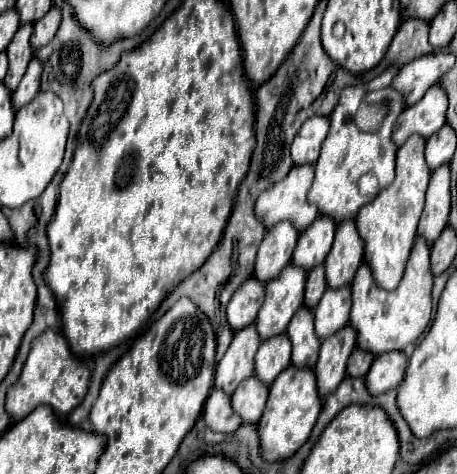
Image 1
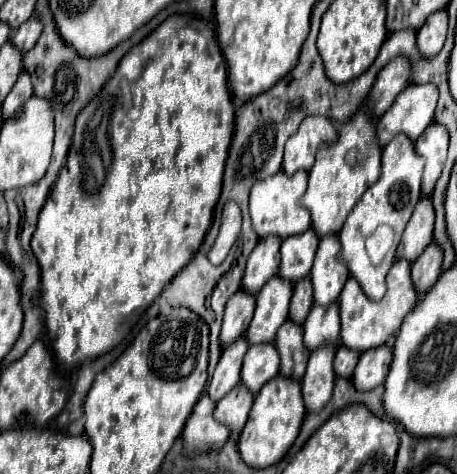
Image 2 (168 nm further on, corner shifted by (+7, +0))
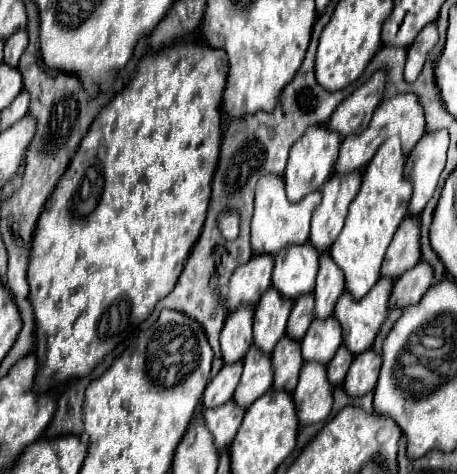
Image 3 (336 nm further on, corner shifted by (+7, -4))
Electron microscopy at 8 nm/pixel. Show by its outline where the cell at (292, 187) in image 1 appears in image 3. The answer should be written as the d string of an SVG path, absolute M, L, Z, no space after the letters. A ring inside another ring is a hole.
M265 175L257 183L255 191L255 213L251 221L251 247L255 253L275 255L289 245L303 245L309 241L309 221L313 209L321 203L321 191L305 195L301 201L291 203L285 197L285 183L277 175Z

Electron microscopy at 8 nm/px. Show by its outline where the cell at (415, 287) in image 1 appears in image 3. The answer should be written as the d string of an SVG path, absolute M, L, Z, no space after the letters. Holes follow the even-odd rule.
M379 279L361 301L355 301L347 291L339 297L333 317L343 329L343 345L353 355L367 351L373 345L373 339L389 311L391 287L393 281Z

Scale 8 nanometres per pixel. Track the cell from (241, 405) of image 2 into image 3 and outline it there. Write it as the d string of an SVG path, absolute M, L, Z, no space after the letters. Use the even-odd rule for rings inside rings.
M227 401L225 405L217 407L217 409L205 409L203 413L203 421L205 427L209 427L211 435L213 435L213 443L217 447L217 451L223 451L225 447L231 445L241 421L243 421L245 409L241 405L237 405L235 401Z

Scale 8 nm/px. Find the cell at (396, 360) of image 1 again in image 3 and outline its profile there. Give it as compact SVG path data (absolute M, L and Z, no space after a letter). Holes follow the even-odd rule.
M367 349L365 353L357 355L347 371L343 389L351 397L359 397L359 395L373 391L373 387L377 383L379 367L381 367L381 355L377 355L373 349Z

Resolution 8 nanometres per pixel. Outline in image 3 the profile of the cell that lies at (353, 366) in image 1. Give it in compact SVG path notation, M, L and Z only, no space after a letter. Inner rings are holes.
M341 345L337 355L331 359L331 363L327 365L327 379L331 385L341 385L347 371L349 371L349 365L353 361L353 355Z

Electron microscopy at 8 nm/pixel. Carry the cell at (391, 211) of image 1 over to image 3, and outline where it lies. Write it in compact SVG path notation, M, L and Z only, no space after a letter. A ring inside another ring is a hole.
M397 137L387 139L369 165L363 169L361 187L349 207L349 215L341 235L335 239L329 255L341 267L345 275L345 291L349 291L355 299L363 299L371 287L379 281L381 261L385 251L399 227L399 223L407 215L407 201L409 201L409 181L403 179L405 155L401 151L401 143Z

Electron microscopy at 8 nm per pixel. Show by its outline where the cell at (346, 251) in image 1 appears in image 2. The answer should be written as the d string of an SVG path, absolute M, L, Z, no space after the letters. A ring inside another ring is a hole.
M325 235L321 247L317 249L317 259L311 269L315 301L325 305L337 301L345 281L349 279L349 269L337 257L341 253L341 243L337 235Z

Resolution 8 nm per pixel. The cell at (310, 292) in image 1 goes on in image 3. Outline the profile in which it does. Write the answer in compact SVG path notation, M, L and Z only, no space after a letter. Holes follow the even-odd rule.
M301 295L293 303L293 311L289 315L287 323L287 337L293 341L301 341L305 337L305 331L309 329L309 323L313 321L313 295Z

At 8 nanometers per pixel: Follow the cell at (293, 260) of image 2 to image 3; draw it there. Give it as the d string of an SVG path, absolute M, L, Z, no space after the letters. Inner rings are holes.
M311 243L285 247L275 255L273 287L281 297L295 301L301 295L313 293L317 271L319 251L313 251Z

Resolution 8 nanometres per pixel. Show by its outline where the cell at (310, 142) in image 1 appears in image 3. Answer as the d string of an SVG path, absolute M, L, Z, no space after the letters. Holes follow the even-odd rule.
M321 125L321 127L309 127L309 131L305 131L305 135L291 147L287 171L283 175L287 197L291 201L301 201L307 193L323 187L323 183L331 177L339 145L341 145L341 137L335 131L329 131L325 125Z

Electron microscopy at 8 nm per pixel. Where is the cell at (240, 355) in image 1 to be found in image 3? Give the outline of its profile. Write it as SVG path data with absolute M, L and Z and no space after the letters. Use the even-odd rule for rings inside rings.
M241 361L233 363L233 365L223 365L223 369L205 387L205 393L203 393L203 399L201 399L205 409L219 407L219 405L231 401L235 387L239 383L239 377L241 377L241 369L243 369Z

